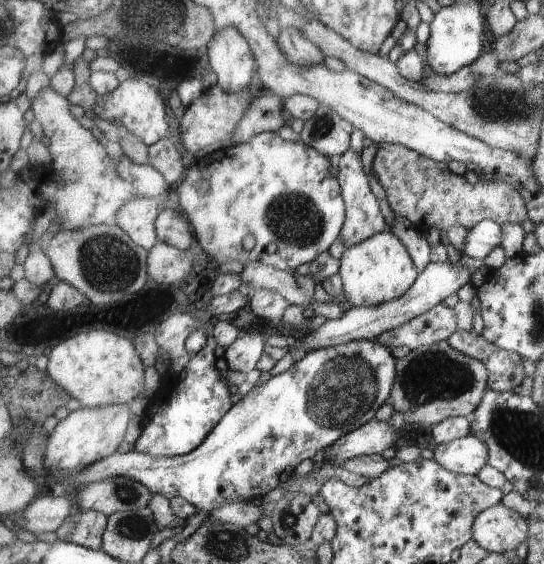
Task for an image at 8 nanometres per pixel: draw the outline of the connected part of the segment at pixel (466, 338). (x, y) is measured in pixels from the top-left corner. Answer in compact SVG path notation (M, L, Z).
M458 329L447 341L466 356L480 359L487 366L490 389L506 392L522 384L526 376L522 368L522 355L500 348L472 330Z

